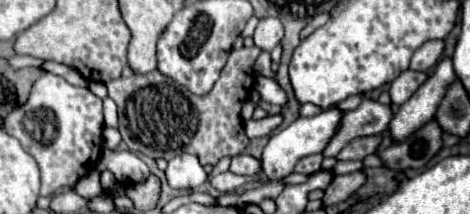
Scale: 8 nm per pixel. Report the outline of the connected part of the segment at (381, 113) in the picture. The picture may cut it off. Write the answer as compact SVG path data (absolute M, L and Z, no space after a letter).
M364 99L358 105L358 109L344 113L336 135L332 137L328 147L322 151L322 155L324 157L336 157L338 151L342 147L346 147L346 143L350 143L352 139L364 137L364 135L384 133L390 119L392 119L392 107L390 105L382 105L378 101Z

